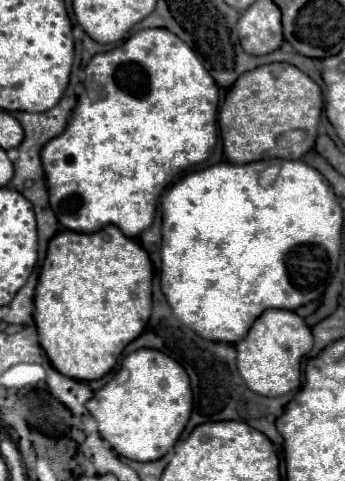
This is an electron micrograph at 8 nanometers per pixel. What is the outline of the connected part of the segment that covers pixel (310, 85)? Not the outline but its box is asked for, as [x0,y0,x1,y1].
[218,62,320,164]

